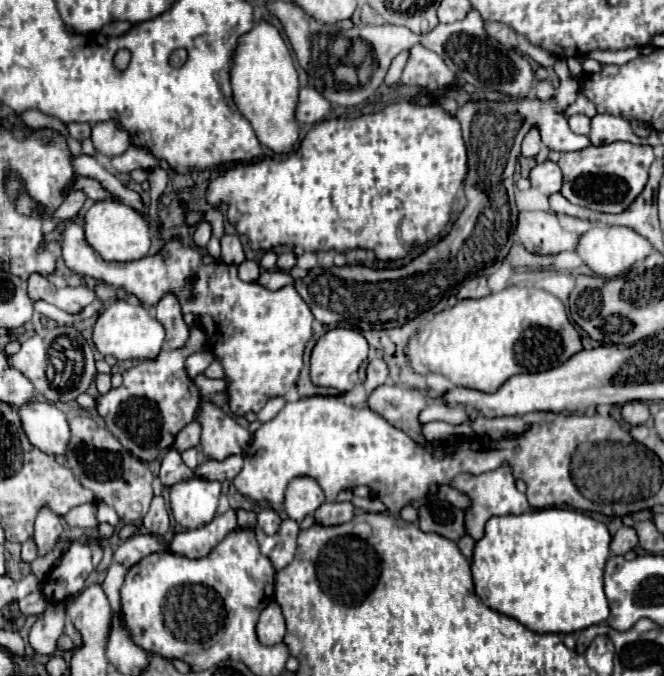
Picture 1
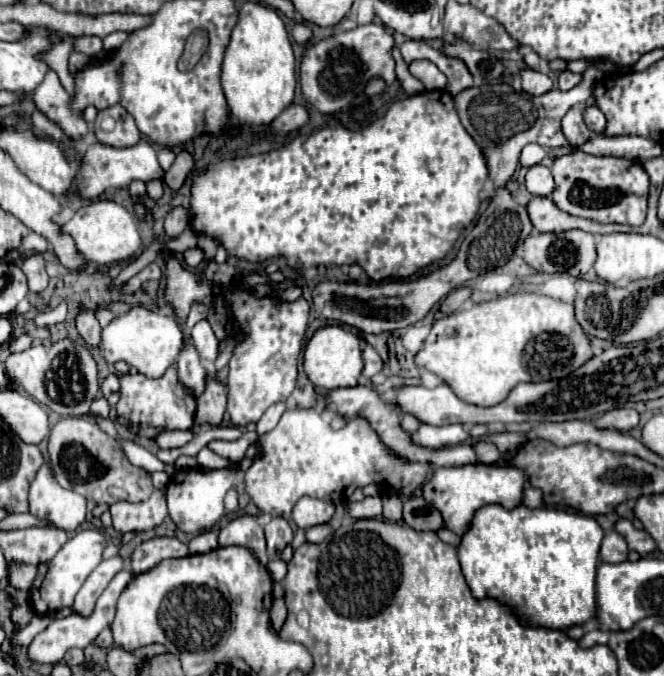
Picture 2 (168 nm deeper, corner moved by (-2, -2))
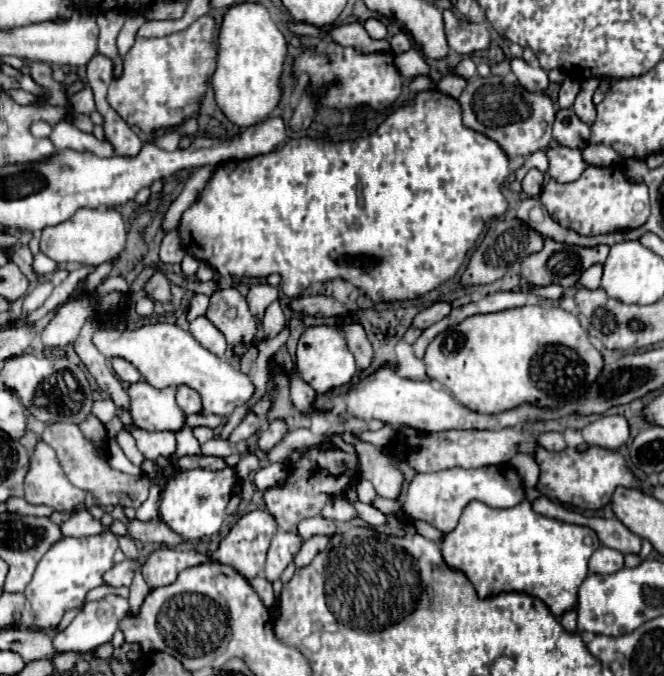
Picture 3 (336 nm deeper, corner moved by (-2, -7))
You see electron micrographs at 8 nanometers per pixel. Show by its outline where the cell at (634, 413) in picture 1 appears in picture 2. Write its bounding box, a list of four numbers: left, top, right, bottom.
[594,408,638,432]

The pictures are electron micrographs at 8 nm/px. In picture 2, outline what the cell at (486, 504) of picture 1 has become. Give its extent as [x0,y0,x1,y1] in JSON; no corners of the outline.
[422,464,524,536]

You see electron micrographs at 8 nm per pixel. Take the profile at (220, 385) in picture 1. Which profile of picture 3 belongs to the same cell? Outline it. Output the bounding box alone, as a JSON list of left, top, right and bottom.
[176,385,202,415]

